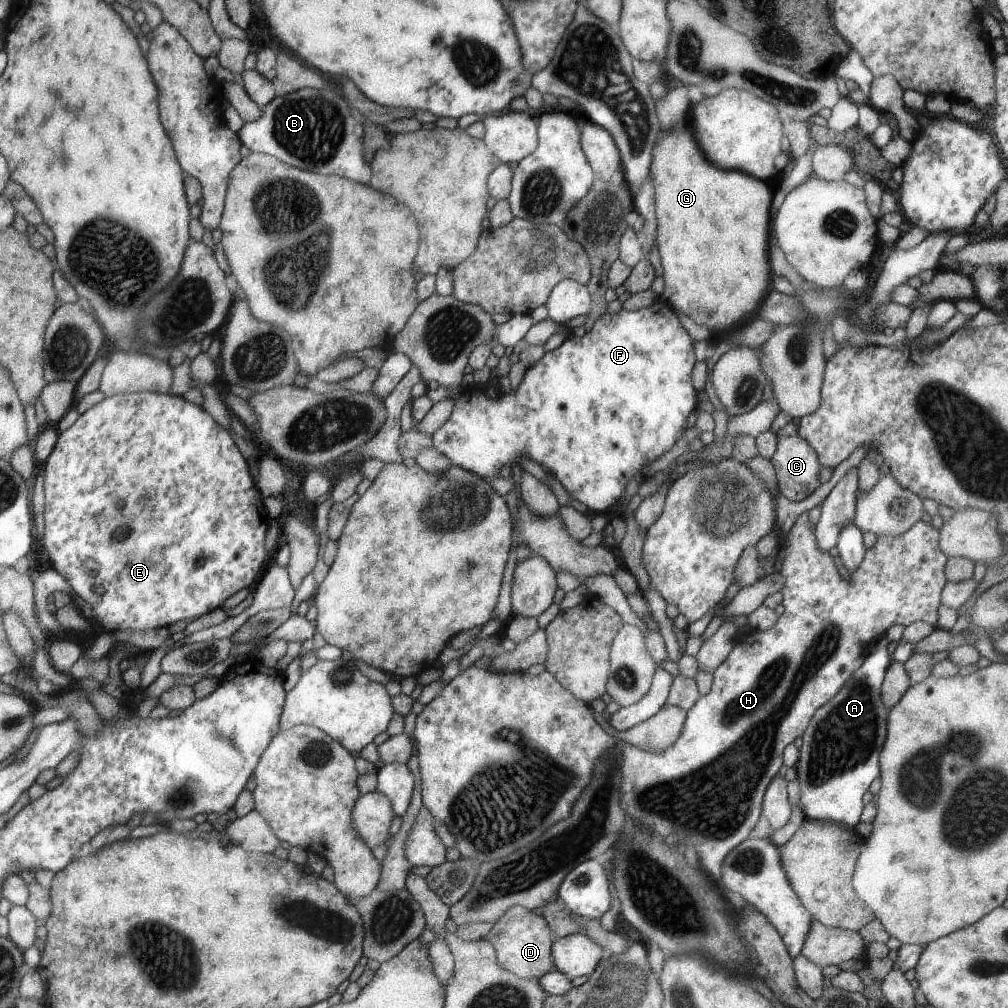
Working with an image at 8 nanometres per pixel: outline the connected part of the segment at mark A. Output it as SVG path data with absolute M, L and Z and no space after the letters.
M880 637L876 642L870 644L869 649L866 651L866 661L863 666L860 666L859 670L852 674L851 679L846 683L846 685L829 701L825 704L816 714L815 717L811 719L810 725L806 729L806 733L802 737L802 748L799 750L799 760L796 764L796 770L798 771L798 781L800 782L800 804L799 807L804 813L804 817L808 819L815 819L820 821L829 821L835 824L845 825L846 827L855 828L857 824L861 822L860 814L862 813L862 808L864 808L864 794L868 790L868 786L878 778L880 775L880 764L882 763L882 756L880 755L880 750L882 750L882 744L886 744L886 718L890 717L890 710L883 700L882 687L884 680L886 678L887 670L891 665L890 652L888 652L888 640L884 637Z

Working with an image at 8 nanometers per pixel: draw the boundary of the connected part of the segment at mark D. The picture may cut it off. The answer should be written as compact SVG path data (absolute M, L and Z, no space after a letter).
M519 905L512 906L498 922L492 925L492 930L485 939L494 944L498 952L498 962L512 974L519 978L544 977L544 974L556 970L554 958L554 938L548 928L547 920L539 911L530 911Z

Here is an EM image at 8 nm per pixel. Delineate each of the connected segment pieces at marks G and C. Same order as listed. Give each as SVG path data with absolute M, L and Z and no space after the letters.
M682 124L676 129L666 130L660 138L660 144L655 148L655 157L652 158L652 182L655 191L655 214L657 222L657 243L661 258L661 267L664 272L666 290L658 298L666 299L676 310L696 321L698 324L707 326L711 334L715 332L726 332L740 324L742 320L748 320L754 312L758 314L762 304L767 300L766 292L772 280L770 264L768 264L768 236L770 236L770 204L772 204L772 192L766 186L766 182L758 180L751 175L743 174L742 171L722 170L712 166L706 156L699 148L695 136L690 130L682 130Z
M798 435L780 437L774 456L770 458L770 462L772 462L775 469L778 489L790 501L805 500L810 494L817 491L818 486L821 485L818 476L822 467L819 464L817 453L806 440L803 440Z

